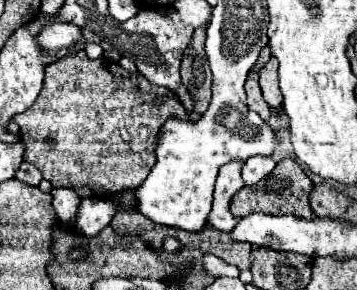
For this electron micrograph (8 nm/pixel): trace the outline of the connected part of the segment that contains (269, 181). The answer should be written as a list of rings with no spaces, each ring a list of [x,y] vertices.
[[[291,158],[281,160],[273,172],[263,178],[263,182],[255,184],[255,186],[243,186],[243,190],[239,190],[233,200],[231,200],[231,214],[235,218],[243,218],[247,214],[253,212],[265,212],[265,214],[273,214],[273,216],[283,216],[283,214],[293,214],[297,218],[305,218],[311,220],[315,214],[311,210],[309,204],[309,196],[311,196],[311,188],[313,182],[311,178],[299,168],[299,164]]]

